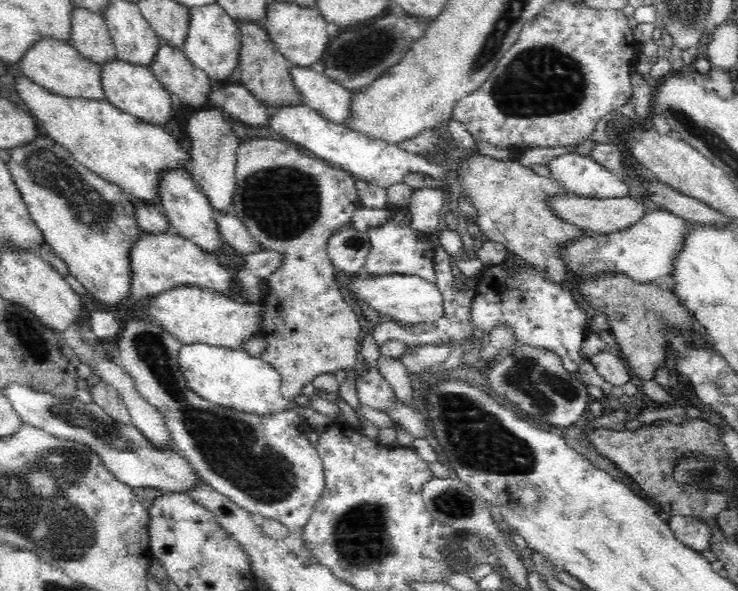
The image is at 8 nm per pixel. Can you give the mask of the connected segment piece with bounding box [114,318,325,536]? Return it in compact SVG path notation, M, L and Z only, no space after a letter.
M132 318L118 333L114 347L120 351L119 363L134 379L136 390L148 403L158 408L170 431L174 448L192 465L193 470L215 491L228 496L240 508L254 515L278 520L291 535L301 536L316 501L325 489L322 459L308 439L308 434L312 432L311 424L293 409L271 415L253 415L204 400L187 385L180 370L178 353L182 345L176 336L154 320Z

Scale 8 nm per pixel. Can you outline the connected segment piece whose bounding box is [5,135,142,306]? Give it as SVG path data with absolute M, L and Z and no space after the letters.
M38 135L26 144L8 150L10 158L5 166L12 174L16 187L26 201L29 213L42 231L45 242L68 265L69 272L92 297L107 306L114 306L132 294L131 246L137 239L139 228L135 206L116 184L107 182L80 164L54 139Z

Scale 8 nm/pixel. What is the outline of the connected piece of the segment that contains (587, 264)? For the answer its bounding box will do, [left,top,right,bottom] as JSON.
[561,209,691,284]

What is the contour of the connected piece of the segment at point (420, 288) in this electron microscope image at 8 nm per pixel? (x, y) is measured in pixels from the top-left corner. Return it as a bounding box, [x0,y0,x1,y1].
[335,273,444,325]

